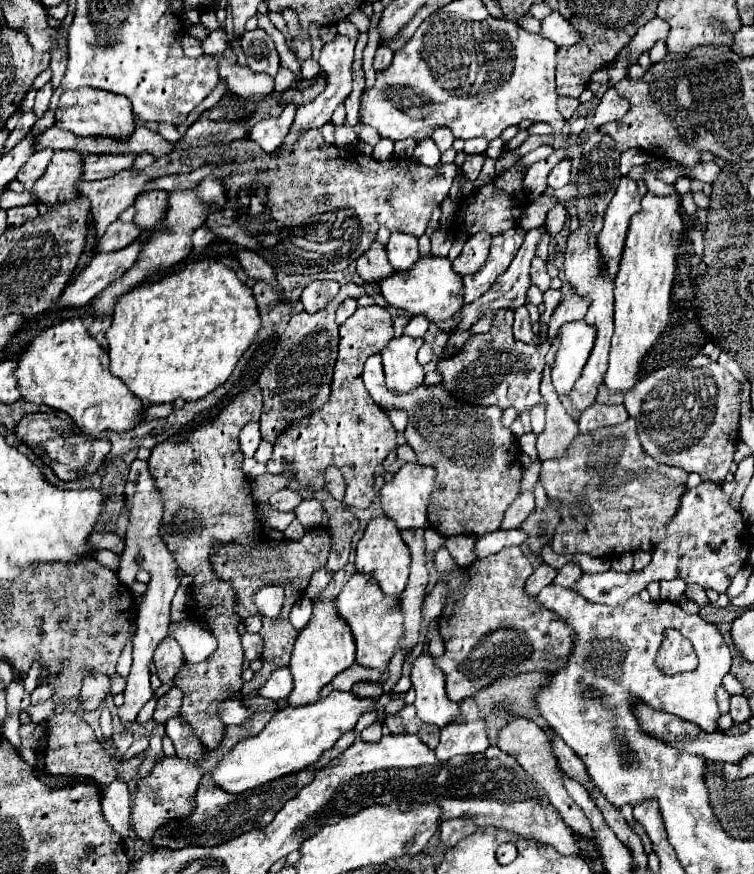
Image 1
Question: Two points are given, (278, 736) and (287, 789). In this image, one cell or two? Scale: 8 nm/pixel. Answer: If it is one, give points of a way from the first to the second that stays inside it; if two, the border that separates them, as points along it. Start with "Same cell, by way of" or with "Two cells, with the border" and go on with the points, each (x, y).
Two cells, with the border (233, 794), (237, 796), (239, 793), (249, 792), (289, 773), (302, 771), (309, 765), (317, 762), (318, 758), (325, 751), (331, 749), (335, 743)

